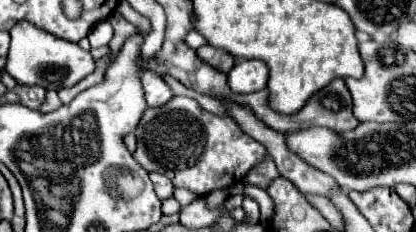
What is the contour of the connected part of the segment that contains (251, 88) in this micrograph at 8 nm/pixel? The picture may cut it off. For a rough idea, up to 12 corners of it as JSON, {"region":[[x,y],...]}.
{"region":[[239,60],[227,74],[235,94],[267,86],[261,60]]}

